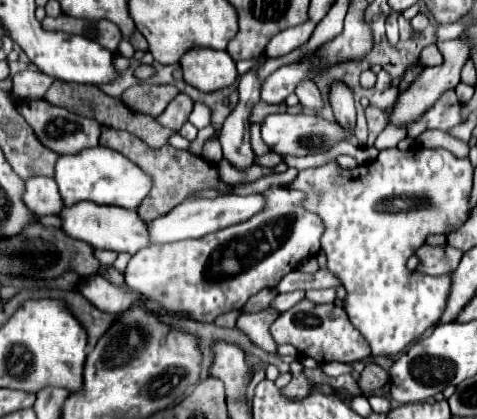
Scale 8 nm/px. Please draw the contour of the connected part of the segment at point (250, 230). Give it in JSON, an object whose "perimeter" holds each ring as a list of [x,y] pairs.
{"perimeter":[[[271,187],[265,191],[265,197],[267,197],[267,211],[261,211],[259,215],[251,217],[251,221],[225,227],[201,239],[151,245],[137,251],[125,269],[125,283],[131,289],[141,291],[149,299],[159,301],[163,307],[171,311],[191,313],[197,321],[203,323],[213,323],[213,319],[221,313],[243,309],[243,305],[249,301],[251,295],[259,293],[261,289],[275,289],[277,283],[295,267],[299,267],[305,257],[313,257],[321,249],[319,239],[323,235],[323,223],[317,215],[307,213],[301,207],[303,201],[301,191],[293,191],[289,187]]]}

